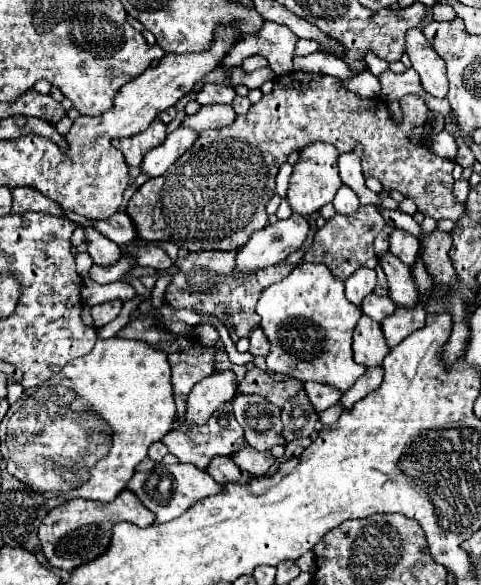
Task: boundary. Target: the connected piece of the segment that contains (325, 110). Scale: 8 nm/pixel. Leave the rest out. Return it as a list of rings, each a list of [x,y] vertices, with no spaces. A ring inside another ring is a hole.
[[[290,72],[274,78],[274,90],[264,94],[260,102],[252,104],[248,114],[238,116],[232,126],[204,130],[200,138],[194,142],[192,150],[182,154],[162,176],[150,178],[142,184],[126,206],[126,214],[132,218],[136,226],[136,238],[144,242],[174,242],[178,248],[188,252],[196,250],[238,250],[248,242],[250,234],[262,230],[268,224],[266,204],[276,194],[276,172],[280,164],[286,162],[288,154],[294,150],[302,150],[306,144],[322,140],[334,144],[338,152],[354,152],[354,148],[362,146],[362,174],[368,178],[380,180],[386,192],[398,190],[404,196],[412,198],[418,204],[418,212],[424,216],[432,216],[434,220],[448,218],[456,222],[464,216],[464,206],[454,202],[452,196],[452,160],[444,160],[434,156],[424,144],[412,144],[406,136],[416,128],[424,126],[428,120],[426,102],[416,96],[402,96],[400,108],[404,112],[402,124],[392,120],[392,112],[382,98],[360,98],[348,92],[340,78],[324,76],[324,74],[308,74],[308,72]]]

